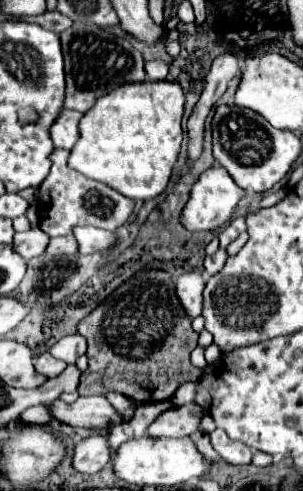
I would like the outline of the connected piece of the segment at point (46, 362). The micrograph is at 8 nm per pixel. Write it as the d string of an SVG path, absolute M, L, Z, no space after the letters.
M48 351L42 353L42 355L38 355L36 365L34 365L34 367L38 369L38 373L44 373L46 377L56 377L56 375L59 375L66 366L66 363L56 359L56 357L52 357Z

